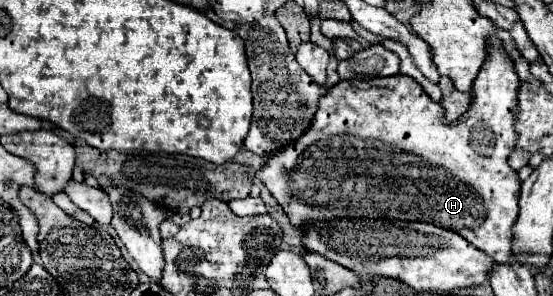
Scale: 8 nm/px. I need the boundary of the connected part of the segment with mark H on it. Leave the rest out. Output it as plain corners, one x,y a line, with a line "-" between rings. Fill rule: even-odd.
491,41
489,57
473,83
471,111
451,126
446,126
442,106
434,102
413,77
341,79
319,97
307,131
291,145
263,157
263,165
255,171
255,177
271,191
297,229
341,217
423,221
455,231
479,251
487,253
495,263
511,265
515,261
513,225
519,215
521,179
517,171
509,167
507,159
519,137
515,131
519,111
517,91
519,77
499,41

